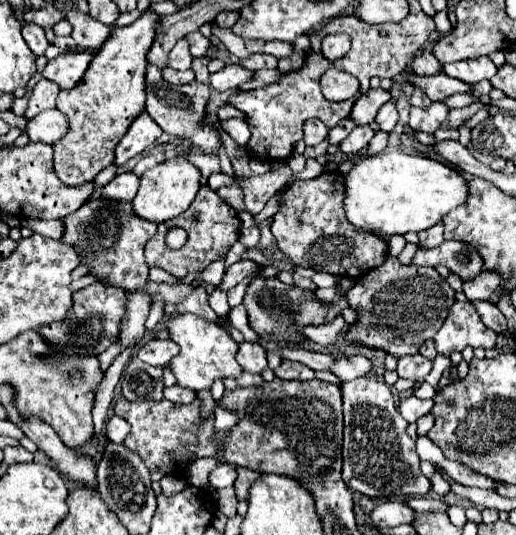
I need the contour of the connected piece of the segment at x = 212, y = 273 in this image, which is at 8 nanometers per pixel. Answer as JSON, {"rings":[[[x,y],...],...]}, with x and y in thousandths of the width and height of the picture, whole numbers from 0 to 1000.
{"rings":[[[436,484],[415,488],[386,514],[386,518],[378,518],[378,521],[370,525],[370,536],[386,536],[386,529],[409,529],[409,533],[424,536],[430,529],[436,507]]]}

